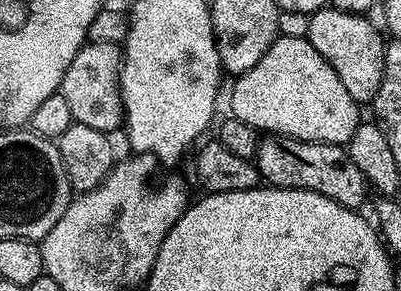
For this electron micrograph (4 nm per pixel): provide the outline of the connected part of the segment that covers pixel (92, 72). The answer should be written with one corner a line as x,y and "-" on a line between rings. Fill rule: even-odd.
88,42
78,50
58,89
66,98
66,103
70,105
70,114
75,123
94,126
94,130
109,134
115,133
114,130
119,124
121,127
125,123
124,97
120,92
121,65
122,52
115,43

